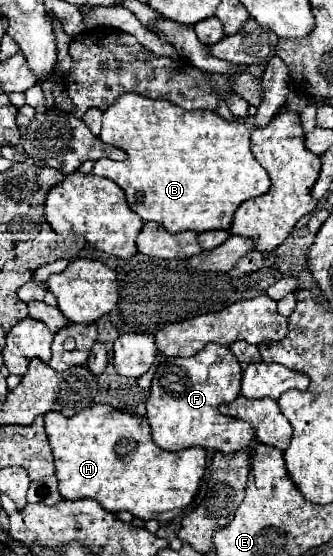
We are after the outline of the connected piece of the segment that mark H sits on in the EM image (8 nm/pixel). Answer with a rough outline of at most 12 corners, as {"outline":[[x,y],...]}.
{"outline":[[94,405],[44,427],[60,495],[168,522],[202,447],[168,453],[144,417]]}

